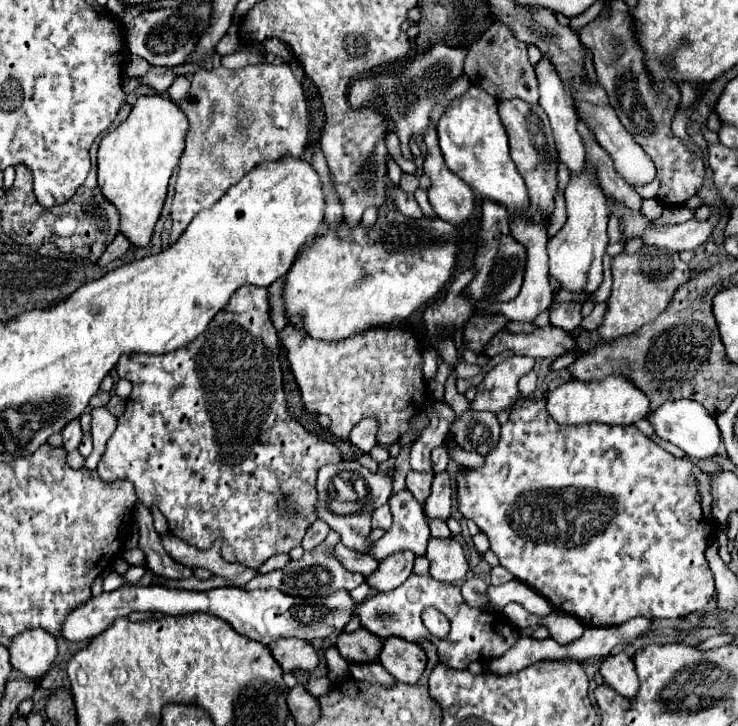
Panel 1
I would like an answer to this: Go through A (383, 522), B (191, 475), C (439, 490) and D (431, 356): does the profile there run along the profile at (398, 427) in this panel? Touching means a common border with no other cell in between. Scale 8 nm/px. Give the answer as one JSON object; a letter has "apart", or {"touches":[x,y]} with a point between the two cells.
{"A":"apart","B":{"touches":[278,341]},"C":"apart","D":{"touches":[423,365]}}

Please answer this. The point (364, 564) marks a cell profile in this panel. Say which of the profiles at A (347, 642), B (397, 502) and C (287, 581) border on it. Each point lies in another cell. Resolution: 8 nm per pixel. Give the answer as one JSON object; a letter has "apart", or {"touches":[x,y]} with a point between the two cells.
{"A":"apart","B":{"touches":[373,558]},"C":{"touches":[342,564]}}

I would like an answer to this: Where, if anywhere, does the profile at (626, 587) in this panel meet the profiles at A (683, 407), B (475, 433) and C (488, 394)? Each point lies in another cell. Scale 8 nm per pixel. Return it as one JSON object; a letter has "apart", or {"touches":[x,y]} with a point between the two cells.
{"A":{"touches":[690,457]},"B":{"touches":[496,444]},"C":{"touches":[515,403]}}

